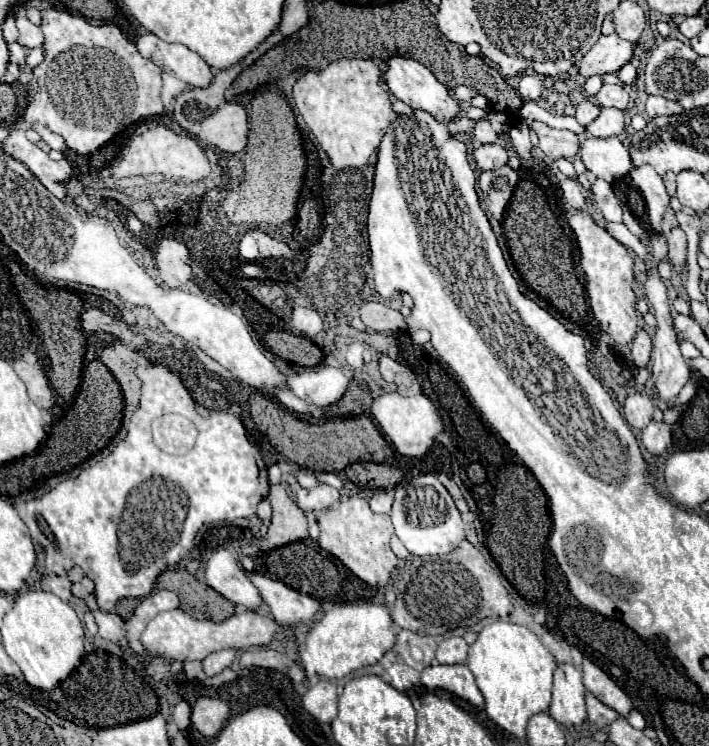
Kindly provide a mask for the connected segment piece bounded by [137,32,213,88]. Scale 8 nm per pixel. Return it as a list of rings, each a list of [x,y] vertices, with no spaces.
[[[151,32],[143,34],[137,40],[137,50],[141,52],[141,56],[145,56],[151,62],[155,62],[157,66],[161,66],[165,72],[173,74],[175,78],[179,78],[191,86],[207,88],[213,78],[211,68],[205,64],[205,60],[197,52],[189,50],[183,44],[163,42],[161,38],[157,38]]]

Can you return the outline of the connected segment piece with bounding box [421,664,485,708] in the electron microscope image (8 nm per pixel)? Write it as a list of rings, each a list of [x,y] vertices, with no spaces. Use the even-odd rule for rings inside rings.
[[[437,664],[437,666],[429,666],[421,674],[421,682],[427,688],[441,688],[441,690],[453,692],[459,698],[471,702],[473,706],[479,706],[479,708],[485,706],[485,698],[479,692],[471,670],[465,664],[455,664],[455,666]]]

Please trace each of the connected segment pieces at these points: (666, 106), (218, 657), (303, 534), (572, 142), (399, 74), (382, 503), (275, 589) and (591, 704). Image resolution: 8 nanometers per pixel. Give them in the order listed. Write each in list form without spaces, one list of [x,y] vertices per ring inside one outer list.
[[[649,96],[647,102],[645,102],[645,108],[647,108],[647,114],[653,118],[653,116],[671,116],[671,114],[679,114],[683,112],[683,108],[673,102],[673,100],[667,100],[663,96]]]
[[[221,650],[221,652],[213,652],[203,660],[203,670],[207,676],[215,676],[219,672],[223,672],[225,668],[231,666],[235,658],[235,650]]]
[[[271,486],[269,500],[273,506],[273,518],[263,540],[263,550],[307,538],[307,518],[303,510],[289,498],[287,490],[283,486]]]
[[[533,122],[533,124],[529,124],[529,128],[537,134],[539,148],[543,150],[543,154],[551,160],[571,158],[579,150],[579,140],[569,130],[555,130],[543,122]]]
[[[403,56],[387,58],[385,68],[383,68],[383,80],[385,80],[385,84],[389,86],[389,90],[395,98],[403,100],[411,108],[419,108],[419,110],[433,114],[441,122],[453,120],[459,112],[459,106],[451,98],[451,92],[421,62],[417,62],[413,58],[403,58]]]
[[[375,490],[371,494],[369,506],[377,514],[389,514],[391,512],[391,502],[393,502],[393,492],[389,492],[389,490]]]
[[[249,570],[243,572],[251,580],[251,584],[259,590],[263,602],[267,604],[269,612],[279,624],[297,626],[301,622],[313,620],[313,616],[319,612],[319,600],[285,586],[281,580],[273,580],[259,572]]]
[[[585,692],[585,702],[587,702],[587,720],[597,730],[609,726],[611,722],[615,722],[619,718],[619,714],[615,710],[607,708],[605,704],[601,704],[591,692]]]

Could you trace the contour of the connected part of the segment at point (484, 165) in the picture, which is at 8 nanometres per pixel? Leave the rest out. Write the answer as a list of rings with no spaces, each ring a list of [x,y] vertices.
[[[485,144],[485,146],[477,146],[475,152],[475,162],[481,170],[493,170],[493,168],[501,168],[503,164],[507,164],[509,156],[505,146],[501,144]]]

